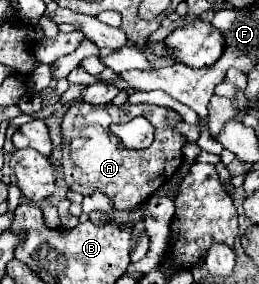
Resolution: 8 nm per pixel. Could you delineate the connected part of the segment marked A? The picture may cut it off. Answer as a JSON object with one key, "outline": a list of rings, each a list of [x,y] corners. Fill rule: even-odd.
{"outline":[[[84,101],[74,103],[62,121],[62,167],[64,181],[72,191],[80,191],[82,195],[92,195],[94,191],[106,193],[118,211],[132,209],[146,201],[156,189],[160,189],[182,165],[182,145],[186,137],[174,129],[174,123],[182,123],[182,117],[168,107],[158,105],[90,105]],[[136,115],[154,121],[156,137],[152,147],[144,151],[126,149],[116,135],[110,133],[110,123],[126,123]]]}

